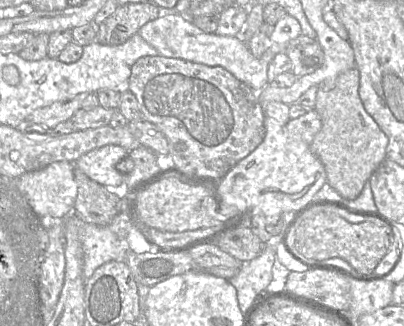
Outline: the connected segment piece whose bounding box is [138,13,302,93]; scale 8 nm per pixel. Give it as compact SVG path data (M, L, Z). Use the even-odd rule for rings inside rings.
M178 13L167 14L149 21L142 26L138 34L158 51L158 56L182 59L208 66L223 67L237 79L259 93L269 83L267 69L271 60L276 54L285 52L288 43L297 38L302 32L298 20L286 13L274 25L273 32L269 36L270 46L259 58L254 57L247 43L244 43L237 36L206 33L196 27L190 18Z

